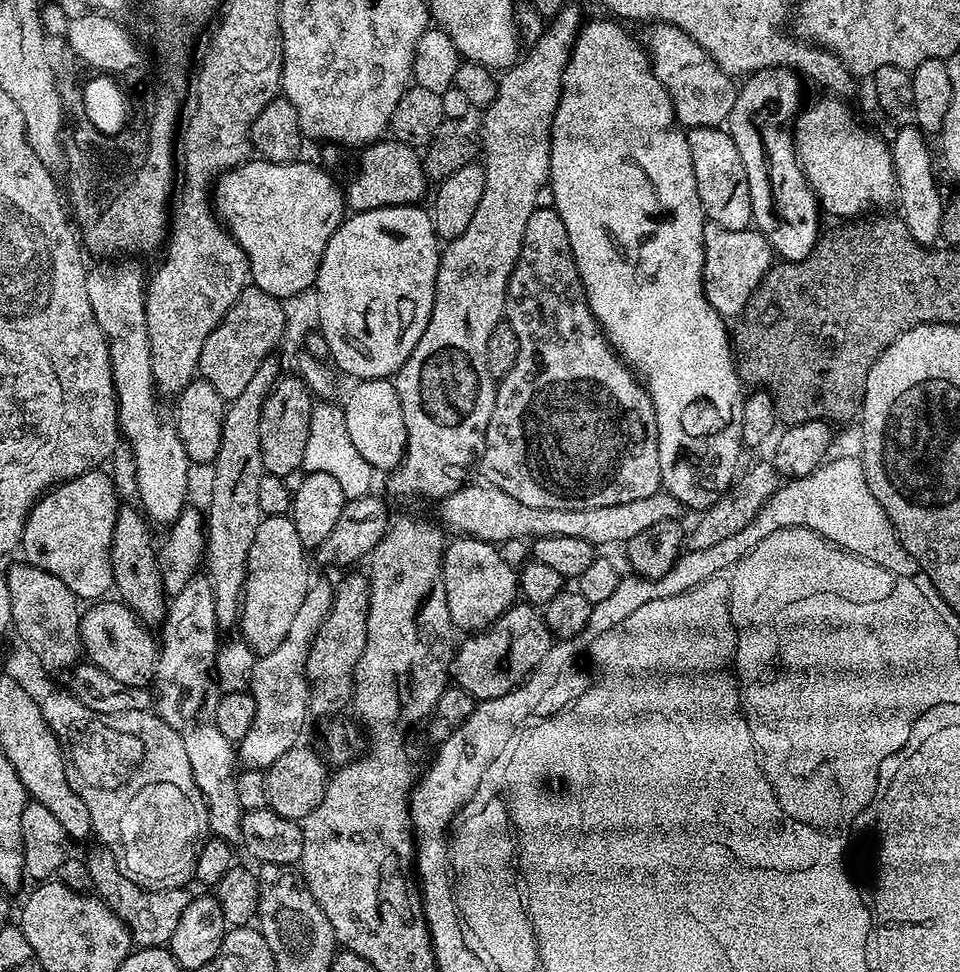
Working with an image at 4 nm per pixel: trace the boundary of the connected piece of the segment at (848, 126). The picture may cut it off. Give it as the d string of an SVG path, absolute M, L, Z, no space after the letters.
M828 98L832 100L816 100L812 105L805 107L803 111L797 115L794 121L794 129L796 128L796 136L794 135L794 149L796 152L796 158L799 161L800 168L804 171L804 176L808 179L808 184L814 190L816 199L819 200L821 209L825 213L828 212L832 216L844 216L840 218L860 218L865 214L868 214L868 211L871 208L880 208L876 210L884 210L888 203L895 201L897 199L898 193L896 190L896 175L894 174L894 166L892 165L892 150L891 147L886 143L886 140L883 140L880 136L875 136L872 132L867 132L858 121L852 117L852 112L847 108L845 101L840 98Z

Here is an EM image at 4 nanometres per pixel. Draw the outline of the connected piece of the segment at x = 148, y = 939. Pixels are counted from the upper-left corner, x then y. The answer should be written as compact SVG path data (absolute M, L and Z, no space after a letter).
M103 846L95 847L89 850L88 856L86 855L84 860L86 870L90 870L90 878L92 879L91 891L99 896L100 901L123 922L136 948L159 948L167 945L169 938L174 934L174 926L178 926L178 918L182 918L182 910L186 910L188 905L190 899L189 889L183 887L157 888L153 890L138 886L134 882L130 882L130 878L126 878L126 874L122 874L122 870L109 848Z

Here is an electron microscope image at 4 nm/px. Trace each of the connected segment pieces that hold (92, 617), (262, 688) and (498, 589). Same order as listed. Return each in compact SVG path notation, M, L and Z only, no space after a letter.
M101 598L89 603L80 617L82 652L106 674L130 686L148 688L156 679L158 644L147 627L136 619L132 609L116 598Z
M320 580L309 583L306 590L306 598L302 598L302 607L298 614L294 616L294 623L290 625L290 630L286 632L286 638L274 646L274 650L263 653L252 666L252 678L250 681L250 693L254 700L254 718L250 723L250 728L238 743L238 760L244 768L254 768L266 770L286 750L295 748L300 736L304 732L304 723L310 720L308 711L308 679L306 678L306 658L310 654L310 646L322 626L322 622L328 617L328 611L332 605L332 594L334 591L333 581Z
M456 536L447 541L444 549L442 578L446 586L446 606L450 606L450 618L461 633L475 634L490 627L507 608L518 600L518 572L507 565L499 554L497 545L487 544L485 540L475 540L469 536Z

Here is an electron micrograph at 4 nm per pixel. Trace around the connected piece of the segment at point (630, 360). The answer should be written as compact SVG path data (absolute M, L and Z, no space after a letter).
M604 18L608 20L592 20L583 25L580 29L579 36L572 44L572 52L568 56L568 65L564 67L564 89L560 91L560 101L558 102L558 110L554 114L554 122L552 123L552 141L550 142L550 174L548 175L552 189L554 190L554 207L556 213L562 218L562 222L566 226L566 234L570 238L570 250L574 254L574 262L578 266L578 274L582 278L582 286L584 293L588 299L590 310L594 314L594 318L600 323L601 330L604 331L605 338L608 343L616 350L617 356L632 369L633 373L642 381L645 388L648 389L648 396L652 400L654 406L654 414L656 415L656 425L658 426L658 466L660 467L660 483L663 491L669 492L678 502L684 504L685 509L703 510L710 508L718 502L723 495L733 484L738 476L736 467L740 464L740 452L742 453L742 406L744 405L745 389L742 387L740 375L736 373L736 361L732 345L730 343L730 328L725 317L718 314L718 310L714 310L714 306L710 306L710 302L706 302L706 294L704 293L704 226L706 217L704 207L698 198L698 182L694 182L694 166L692 165L692 155L690 154L690 146L685 129L682 127L679 120L676 119L676 111L672 105L670 94L662 86L662 82L658 82L658 78L652 72L652 66L643 47L640 48L634 41L628 37L628 32L623 23L617 22L612 18Z

